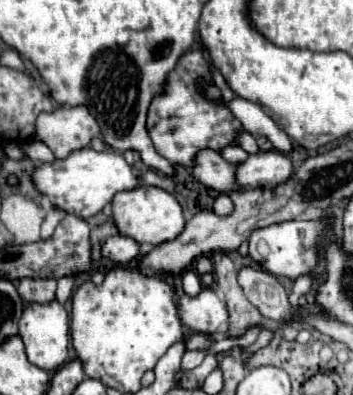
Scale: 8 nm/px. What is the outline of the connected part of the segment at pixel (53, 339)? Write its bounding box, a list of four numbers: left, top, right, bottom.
[18,301,70,371]

